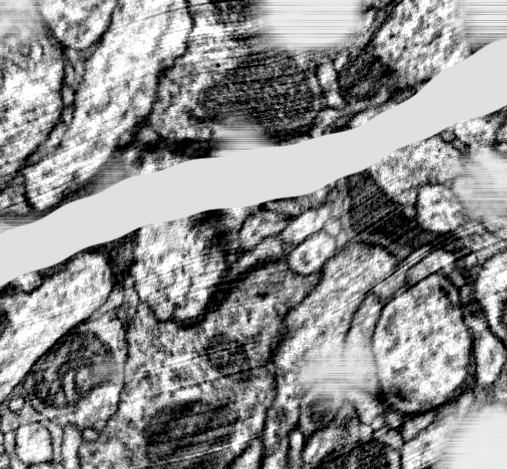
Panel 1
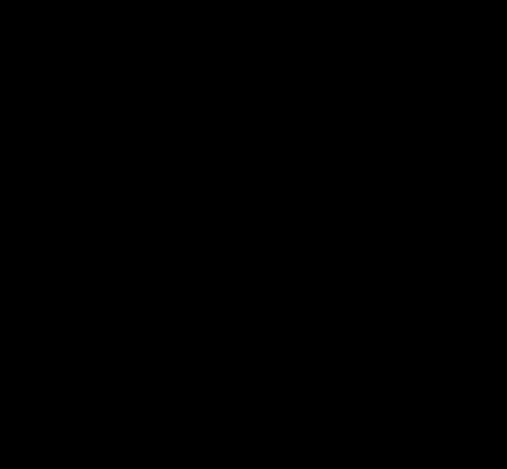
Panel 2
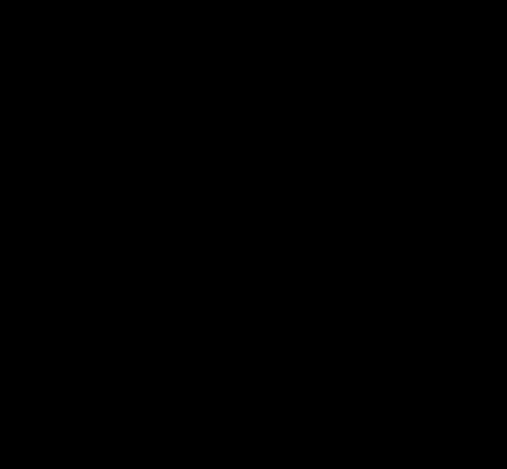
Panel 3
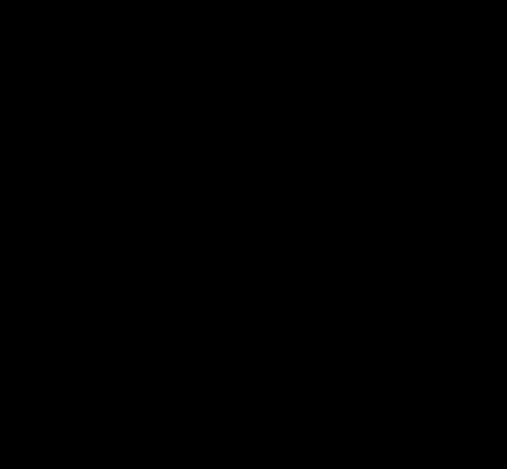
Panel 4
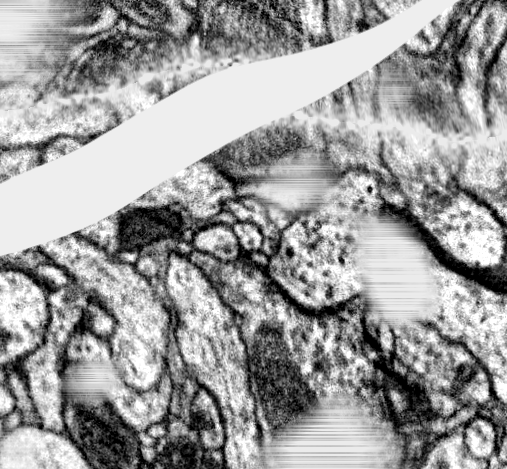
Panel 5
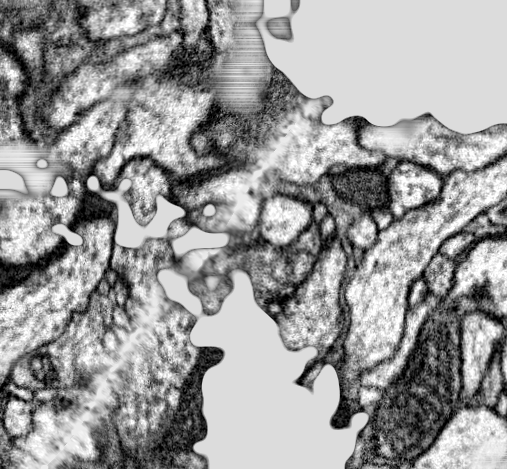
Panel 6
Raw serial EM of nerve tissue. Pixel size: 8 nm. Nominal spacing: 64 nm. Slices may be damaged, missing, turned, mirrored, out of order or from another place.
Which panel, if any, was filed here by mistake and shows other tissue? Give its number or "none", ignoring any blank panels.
none

